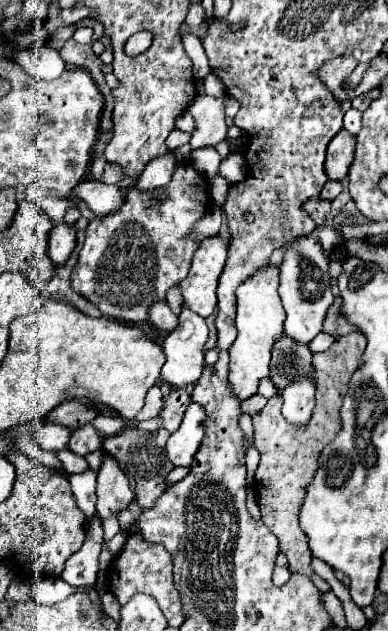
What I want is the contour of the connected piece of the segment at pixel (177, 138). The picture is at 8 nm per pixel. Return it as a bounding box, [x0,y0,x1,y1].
[166,129,190,151]

